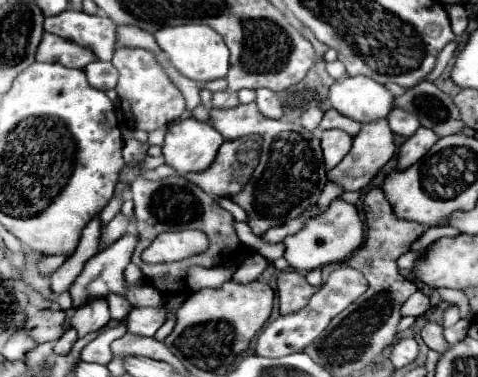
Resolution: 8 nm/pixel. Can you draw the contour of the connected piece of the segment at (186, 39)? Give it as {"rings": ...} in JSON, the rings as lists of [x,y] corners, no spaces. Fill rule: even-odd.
{"rings":[[[187,23],[187,25],[173,25],[173,27],[161,27],[153,33],[157,45],[161,51],[165,51],[171,65],[185,77],[193,79],[195,83],[207,83],[219,77],[227,75],[229,67],[229,49],[223,41],[223,37],[211,29],[209,25],[201,23]]]}

